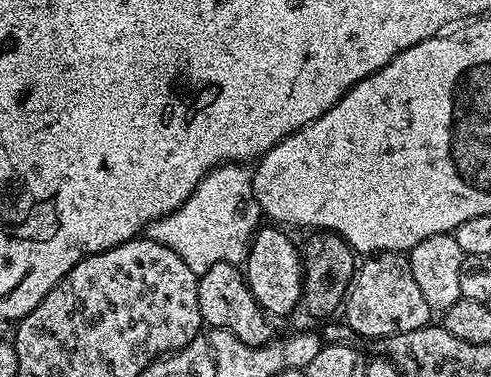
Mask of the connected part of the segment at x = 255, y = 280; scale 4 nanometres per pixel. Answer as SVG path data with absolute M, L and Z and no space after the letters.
M261 227L252 237L246 261L246 279L254 298L269 317L284 316L295 310L301 303L304 289L304 269L302 252L279 227Z

